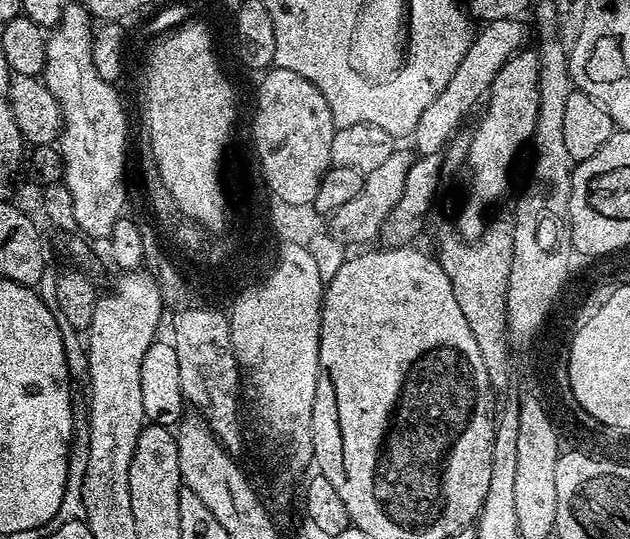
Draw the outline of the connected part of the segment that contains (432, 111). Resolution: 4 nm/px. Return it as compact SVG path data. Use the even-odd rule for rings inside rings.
M520 17L490 21L481 26L481 31L479 28L475 32L470 49L466 49L466 57L462 57L458 69L454 69L454 77L450 77L446 89L442 89L442 93L438 93L438 97L434 97L430 105L426 105L422 117L418 117L418 125L412 130L410 139L411 142L416 142L415 150L420 155L435 155L443 152L457 134L464 118L471 113L472 106L476 102L479 104L487 96L494 77L498 77L498 69L506 65L511 55L516 55L529 46L530 27L529 24L527 27L524 21Z

